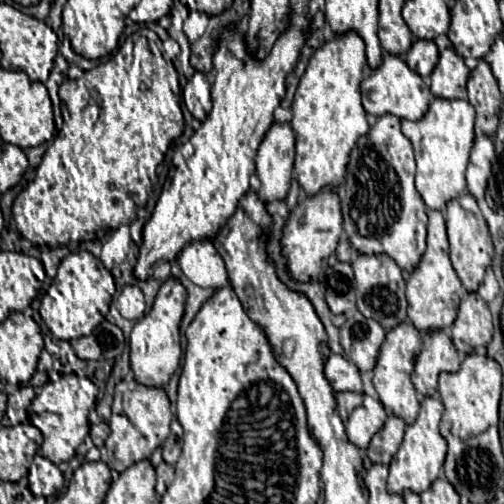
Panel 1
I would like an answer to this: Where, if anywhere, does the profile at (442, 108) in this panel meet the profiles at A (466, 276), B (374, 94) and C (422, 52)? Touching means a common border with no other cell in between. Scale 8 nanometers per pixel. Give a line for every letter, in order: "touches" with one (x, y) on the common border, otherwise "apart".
A: touches (452, 199)
B: touches (422, 115)
C: apart

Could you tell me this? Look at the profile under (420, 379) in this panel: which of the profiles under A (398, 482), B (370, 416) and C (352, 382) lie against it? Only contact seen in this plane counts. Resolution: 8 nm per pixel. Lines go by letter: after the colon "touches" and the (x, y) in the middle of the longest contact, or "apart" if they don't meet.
A: touches (428, 395)
B: apart
C: apart

